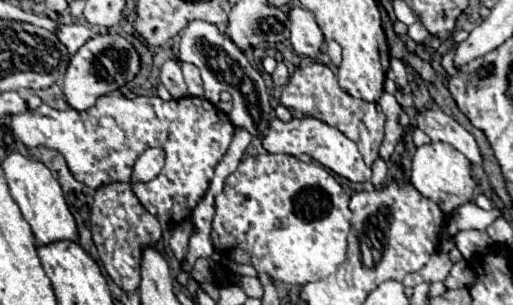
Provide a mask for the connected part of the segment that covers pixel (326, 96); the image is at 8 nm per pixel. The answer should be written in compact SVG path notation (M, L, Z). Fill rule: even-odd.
M311 62L307 66L299 66L293 72L293 76L289 78L289 84L283 86L281 104L287 106L295 118L315 116L315 118L321 118L323 122L331 124L333 128L341 130L349 140L353 140L359 146L359 152L367 166L371 166L373 160L379 156L379 146L383 142L385 114L381 112L377 102L365 102L365 100L353 98L345 90L341 90L335 74L323 62Z

